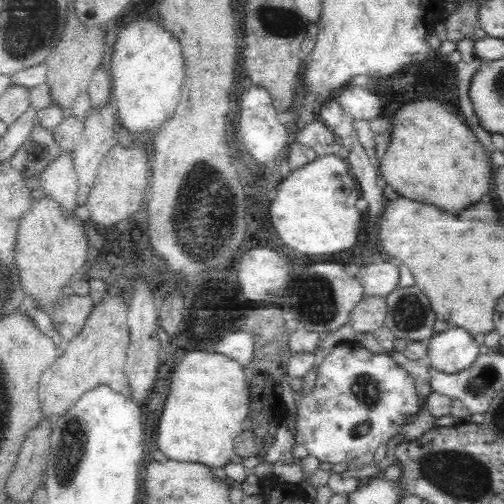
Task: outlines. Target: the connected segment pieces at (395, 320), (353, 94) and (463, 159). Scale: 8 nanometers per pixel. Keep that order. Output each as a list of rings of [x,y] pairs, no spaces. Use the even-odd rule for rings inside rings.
[[[417,286],[396,287],[384,299],[387,312],[385,314],[385,326],[392,332],[394,338],[400,338],[400,340],[406,340],[410,343],[421,342],[423,338],[434,335],[433,326],[436,314],[431,309],[429,298]]]
[[[352,83],[342,95],[337,95],[334,99],[355,122],[369,122],[380,116],[383,110],[380,100],[369,91],[370,88],[362,88]]]
[[[409,100],[402,108],[396,112],[393,124],[395,127],[391,130],[394,133],[395,142],[390,146],[388,152],[379,164],[380,178],[402,198],[434,206],[446,214],[460,216],[466,212],[466,208],[472,208],[482,202],[486,194],[493,193],[490,190],[492,186],[492,172],[494,166],[491,164],[490,154],[480,143],[480,140],[472,133],[472,129],[464,122],[452,116],[446,109],[438,108],[438,103],[434,101]]]

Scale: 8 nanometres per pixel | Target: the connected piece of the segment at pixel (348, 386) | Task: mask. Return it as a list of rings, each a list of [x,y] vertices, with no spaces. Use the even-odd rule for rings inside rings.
[[[357,342],[337,344],[331,349],[319,366],[315,385],[306,392],[294,391],[293,397],[297,406],[299,442],[320,462],[332,464],[374,452],[380,444],[390,442],[396,430],[408,422],[417,409],[415,379],[407,370],[386,353],[370,351]]]

